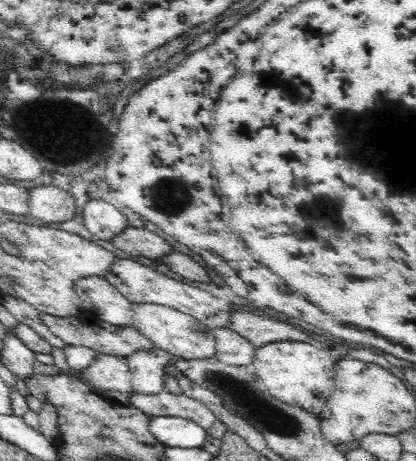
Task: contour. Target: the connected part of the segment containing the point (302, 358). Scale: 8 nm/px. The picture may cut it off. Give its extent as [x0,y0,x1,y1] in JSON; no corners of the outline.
[251,340,334,416]

